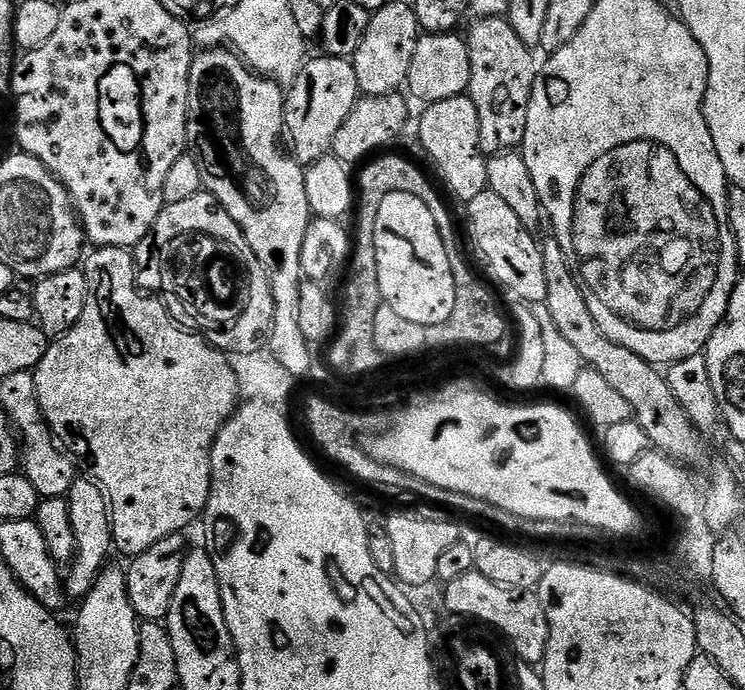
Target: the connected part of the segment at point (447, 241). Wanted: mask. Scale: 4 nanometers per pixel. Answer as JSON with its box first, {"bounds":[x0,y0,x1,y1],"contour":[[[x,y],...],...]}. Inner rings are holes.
{"bounds":[354,155,462,254],"contour":[[[377,155],[375,158],[372,158],[377,158],[377,160],[369,159],[363,165],[365,168],[361,170],[360,176],[358,172],[358,207],[354,212],[354,217],[356,216],[354,243],[359,248],[368,248],[368,240],[374,240],[374,236],[368,236],[368,224],[374,224],[378,218],[378,206],[382,206],[382,198],[386,198],[386,194],[390,194],[391,192],[409,192],[418,198],[422,198],[426,202],[426,206],[430,206],[430,214],[434,214],[434,222],[438,222],[440,233],[442,234],[442,242],[446,246],[448,253],[451,254],[454,250],[461,248],[462,241],[456,237],[456,224],[452,221],[452,212],[444,205],[443,198],[436,193],[437,185],[435,183],[432,185],[424,177],[423,170],[418,165],[411,164],[406,157],[379,156]]]}

